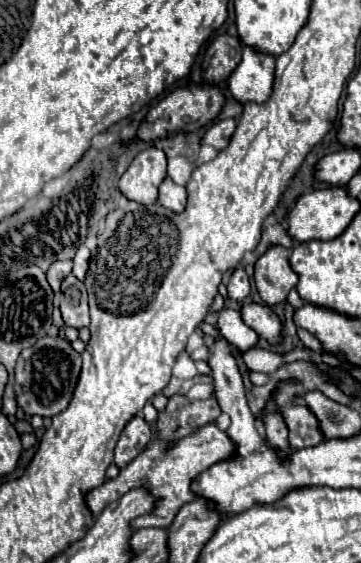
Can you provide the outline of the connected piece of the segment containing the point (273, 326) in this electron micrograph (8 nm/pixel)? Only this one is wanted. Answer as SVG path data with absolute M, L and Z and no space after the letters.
M244 305L242 317L248 327L252 327L258 337L266 339L270 345L280 345L282 341L282 321L268 305Z

